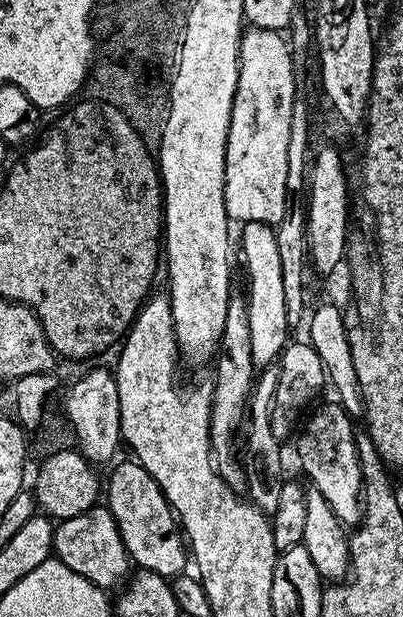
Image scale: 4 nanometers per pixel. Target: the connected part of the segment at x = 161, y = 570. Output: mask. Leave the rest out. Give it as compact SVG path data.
M134 459L121 461L114 466L116 469L112 471L111 478L108 481L106 478L105 481L106 508L111 510L132 562L140 570L174 579L189 565L189 549L185 544L175 510L165 499L153 475L149 475L143 465Z

